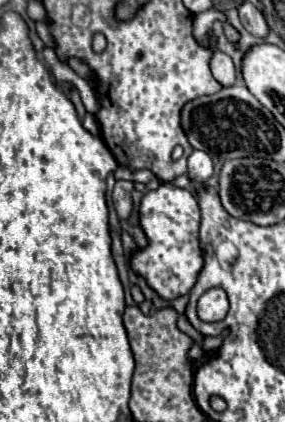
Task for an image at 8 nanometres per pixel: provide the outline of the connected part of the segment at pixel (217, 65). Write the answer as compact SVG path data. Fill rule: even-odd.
M217 52L217 58L213 58L213 76L223 86L233 86L235 84L235 66L233 66L233 60L227 54Z

